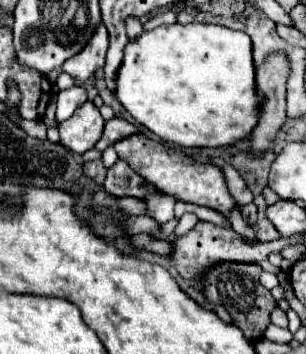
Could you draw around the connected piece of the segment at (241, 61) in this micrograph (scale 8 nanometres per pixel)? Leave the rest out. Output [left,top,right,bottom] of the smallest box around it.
[114,24,260,148]

